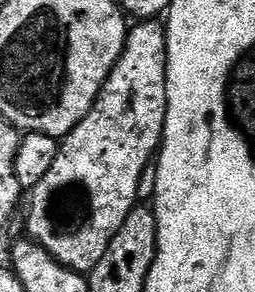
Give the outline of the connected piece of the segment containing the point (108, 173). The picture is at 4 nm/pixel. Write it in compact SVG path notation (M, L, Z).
M146 18L138 25L131 27L126 33L126 45L122 51L122 57L116 62L116 66L112 70L110 77L104 82L104 86L98 95L98 101L92 106L92 110L87 116L75 126L75 128L67 134L61 141L58 157L56 162L52 164L52 170L48 170L48 174L44 174L44 178L29 193L28 204L30 200L30 217L27 218L26 224L30 227L29 235L35 241L45 245L62 264L67 268L73 268L76 272L83 274L89 273L100 262L100 258L104 258L104 254L108 250L108 246L112 246L112 238L116 238L116 234L120 230L120 226L124 226L124 222L128 218L128 214L139 203L137 196L137 187L140 183L140 176L144 173L144 168L155 159L156 153L159 151L162 143L162 131L166 129L166 26L161 19Z

